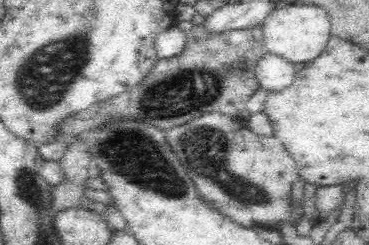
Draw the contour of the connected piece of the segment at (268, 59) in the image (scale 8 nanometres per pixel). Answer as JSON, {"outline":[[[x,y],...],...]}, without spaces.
{"outline":[[[264,53],[255,70],[260,88],[269,93],[280,92],[291,86],[297,77],[292,62],[271,53]]]}

